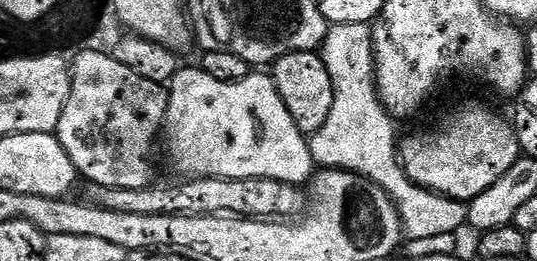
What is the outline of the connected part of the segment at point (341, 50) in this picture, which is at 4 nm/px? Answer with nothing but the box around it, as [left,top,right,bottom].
[308,22,467,242]

